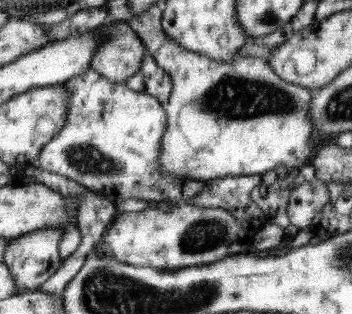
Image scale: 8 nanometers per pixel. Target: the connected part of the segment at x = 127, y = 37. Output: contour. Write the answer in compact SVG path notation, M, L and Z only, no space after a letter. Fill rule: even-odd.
M107 21L91 32L99 32L104 35L104 43L98 47L90 65L93 70L111 82L125 83L125 79L133 76L134 72L140 69L142 59L145 56L145 45L140 36L131 29L131 26L125 22Z

